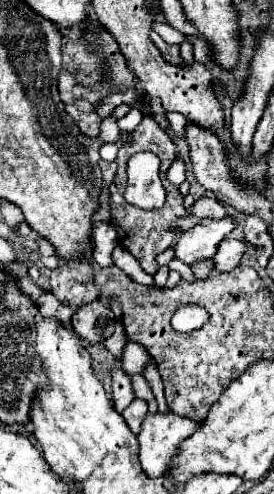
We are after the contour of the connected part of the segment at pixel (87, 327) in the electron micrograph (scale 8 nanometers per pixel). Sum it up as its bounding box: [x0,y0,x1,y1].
[71,301,115,345]

